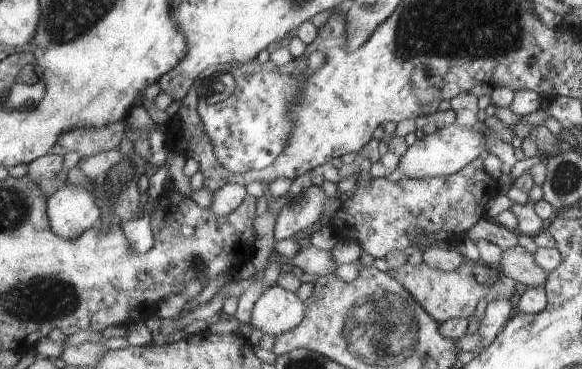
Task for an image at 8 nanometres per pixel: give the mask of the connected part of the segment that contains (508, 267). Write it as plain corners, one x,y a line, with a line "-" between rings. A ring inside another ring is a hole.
516,246
505,249
500,272
517,283
522,283
527,288
545,288
550,273
536,263
535,254
529,253
524,247

